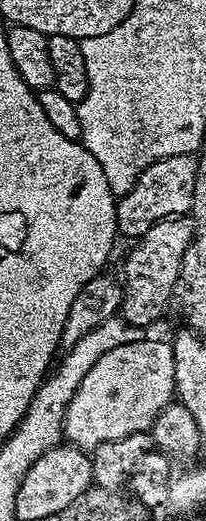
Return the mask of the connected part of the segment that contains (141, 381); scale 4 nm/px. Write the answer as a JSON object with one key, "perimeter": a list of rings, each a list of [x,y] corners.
{"perimeter":[[[143,338],[108,350],[88,370],[68,406],[65,439],[78,449],[95,450],[104,443],[149,433],[154,420],[175,399],[175,374],[174,345],[169,339]]]}

